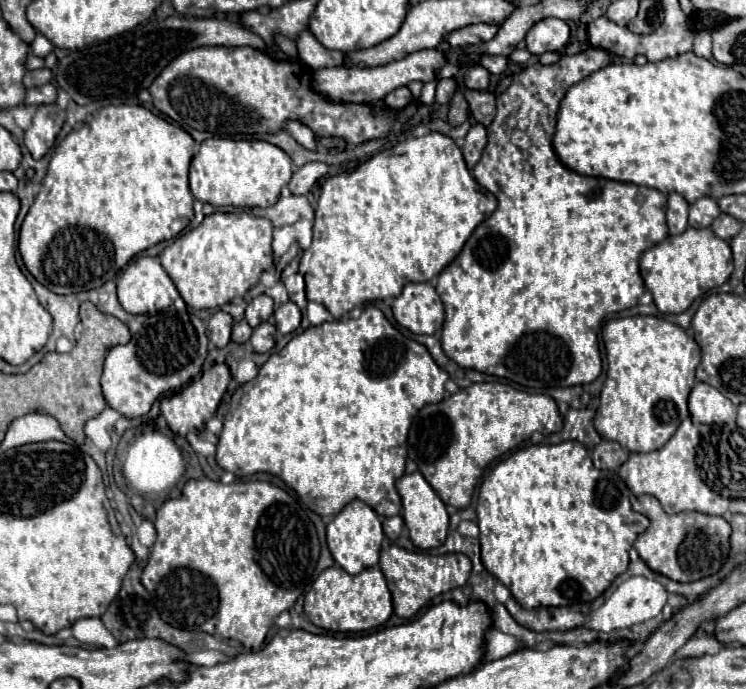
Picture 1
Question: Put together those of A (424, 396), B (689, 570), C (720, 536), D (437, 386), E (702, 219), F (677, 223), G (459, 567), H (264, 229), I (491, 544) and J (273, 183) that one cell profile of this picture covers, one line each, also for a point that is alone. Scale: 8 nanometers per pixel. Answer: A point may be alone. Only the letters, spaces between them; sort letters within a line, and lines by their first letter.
A D
B C
E
F
G
H
I
J

